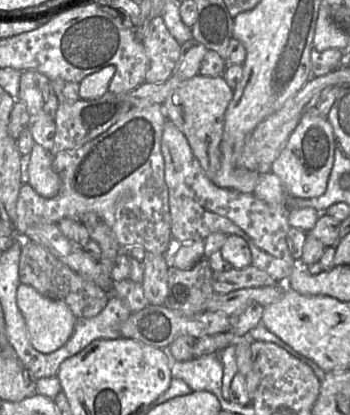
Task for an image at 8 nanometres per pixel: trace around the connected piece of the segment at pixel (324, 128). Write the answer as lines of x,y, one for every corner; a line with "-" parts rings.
315,106
301,117
272,163
271,171
279,177
289,195
303,199
318,198
327,188
334,162
334,149
333,128
328,119
316,111

